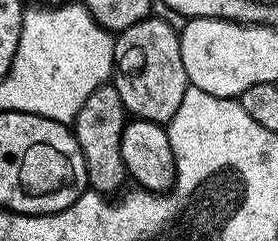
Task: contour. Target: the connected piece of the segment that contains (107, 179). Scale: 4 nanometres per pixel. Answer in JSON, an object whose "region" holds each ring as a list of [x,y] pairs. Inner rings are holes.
{"region":[[[114,83],[97,87],[97,91],[85,99],[81,111],[77,111],[73,132],[85,159],[88,186],[96,192],[104,195],[118,194],[124,188],[123,181],[128,180],[127,168],[121,159],[121,135],[128,120],[127,108],[121,103],[121,95]]]}

